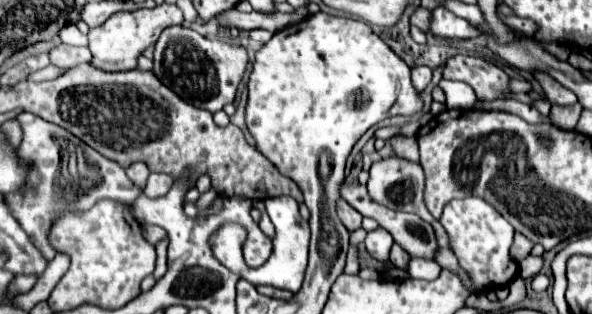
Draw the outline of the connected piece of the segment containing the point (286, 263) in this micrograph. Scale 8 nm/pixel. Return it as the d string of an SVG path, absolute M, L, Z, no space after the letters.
M290 196L268 198L268 200L264 200L264 204L266 204L266 212L268 212L268 216L276 228L276 234L272 238L272 244L274 244L272 256L258 270L250 270L242 262L236 272L240 274L240 278L254 282L254 286L268 284L268 286L290 290L296 294L300 290L302 280L304 280L304 270L306 270L306 262L308 262L308 242L310 242L308 222L300 216L296 200L292 200Z

